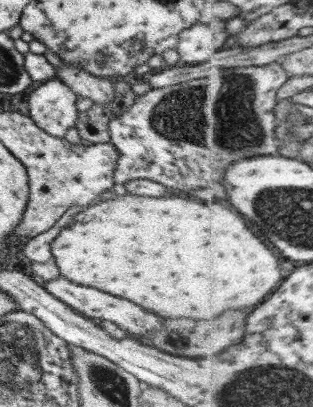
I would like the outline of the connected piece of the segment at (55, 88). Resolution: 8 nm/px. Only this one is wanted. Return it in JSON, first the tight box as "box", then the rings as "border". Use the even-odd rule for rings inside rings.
{"box":[27,76,78,139],"border":[[[57,76],[46,80],[46,82],[34,89],[31,92],[27,106],[30,110],[30,116],[33,122],[40,129],[43,129],[46,133],[51,136],[63,139],[67,136],[68,131],[71,127],[76,126],[78,110],[75,107],[75,102],[78,97],[73,94],[73,90],[69,88],[61,79]]]}

